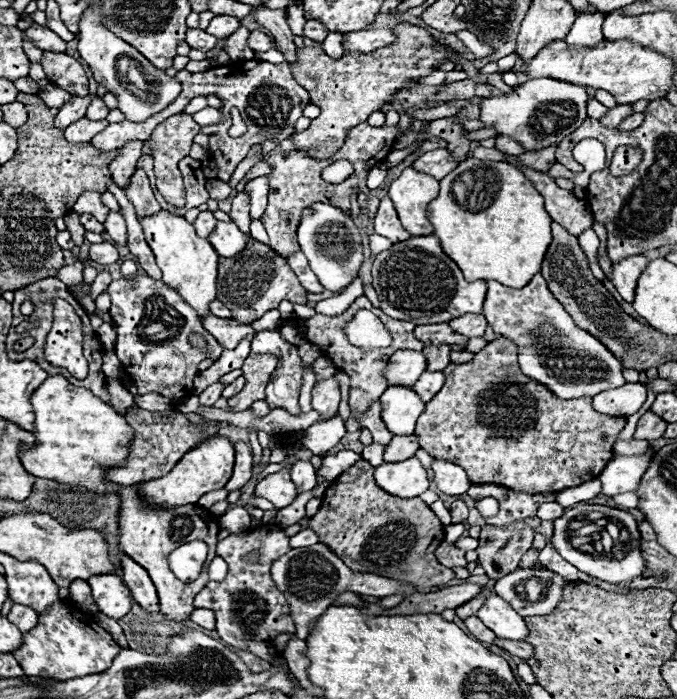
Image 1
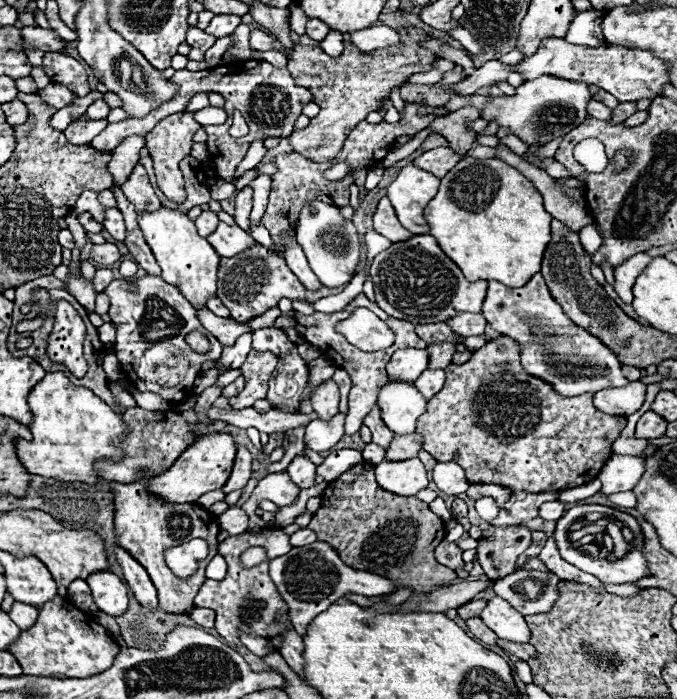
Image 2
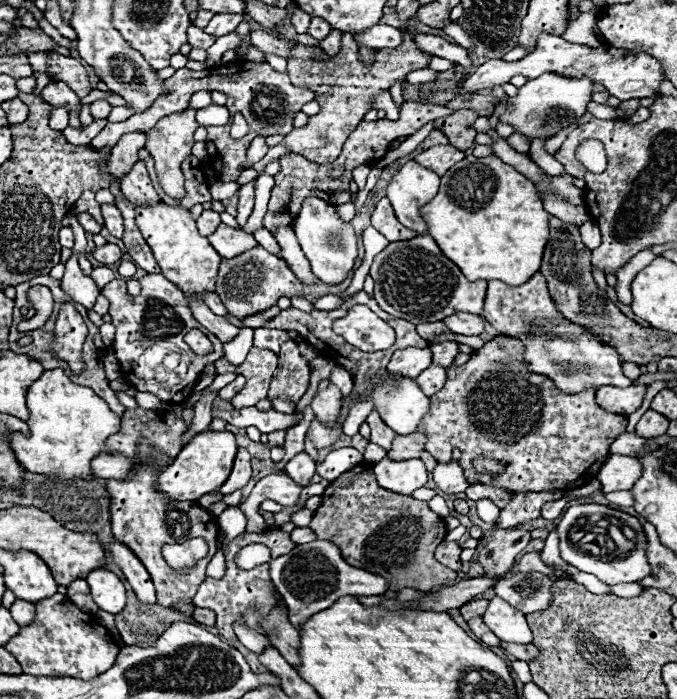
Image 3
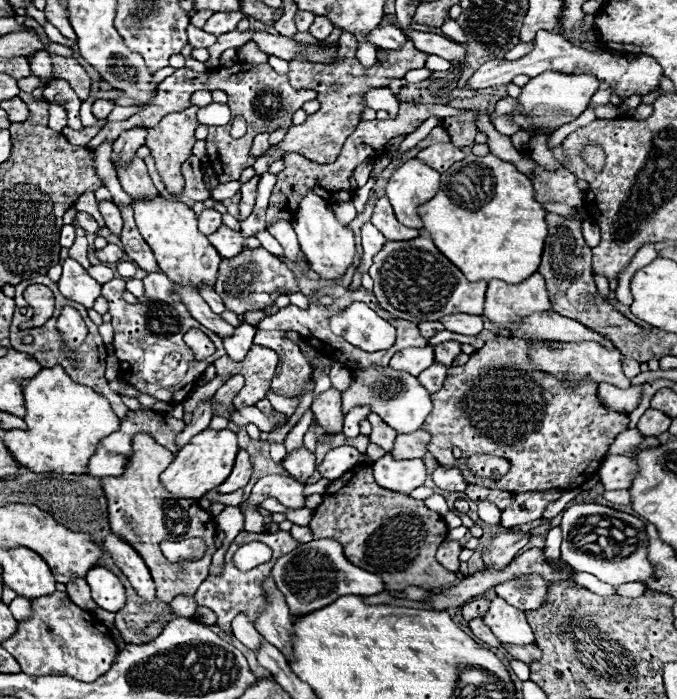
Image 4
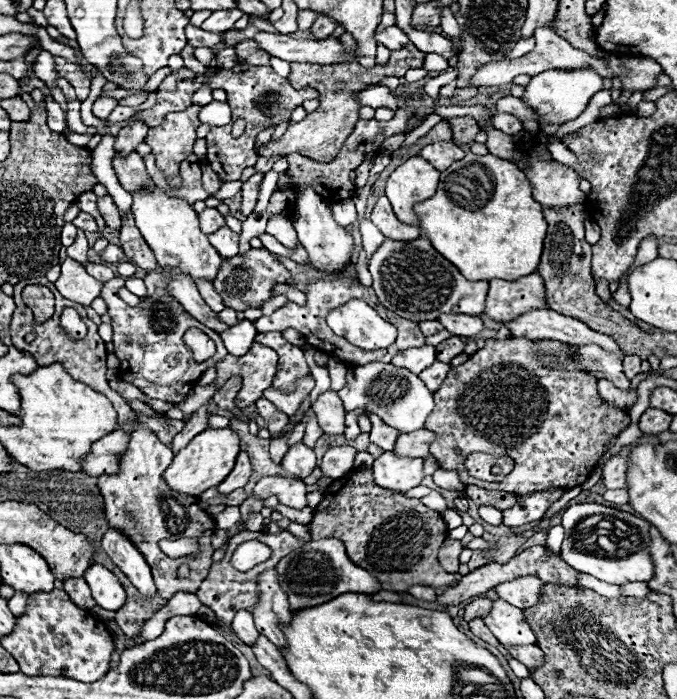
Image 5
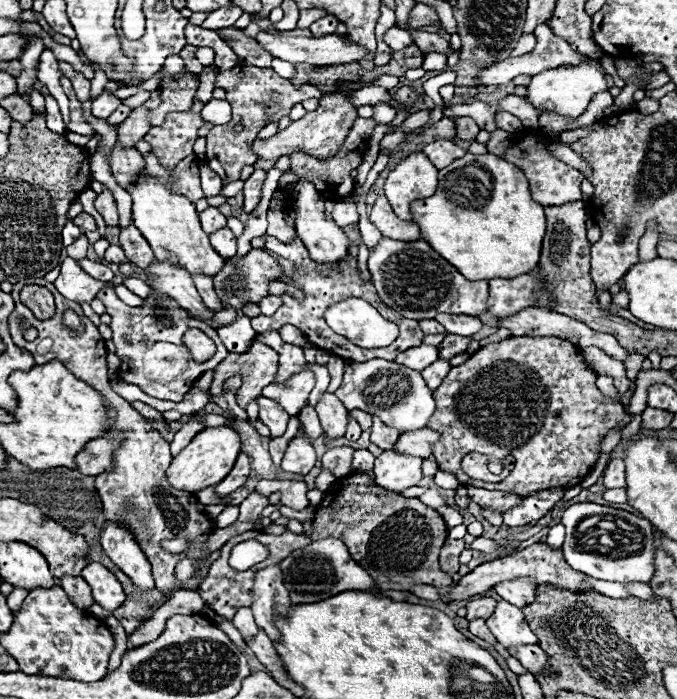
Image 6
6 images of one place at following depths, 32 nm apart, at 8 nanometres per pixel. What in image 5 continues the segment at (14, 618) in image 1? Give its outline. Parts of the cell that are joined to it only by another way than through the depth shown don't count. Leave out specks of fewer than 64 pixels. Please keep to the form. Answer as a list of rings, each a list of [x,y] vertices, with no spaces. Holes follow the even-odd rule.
[[[16,592],[14,598],[8,600],[8,606],[10,606],[10,610],[12,610],[14,616],[20,616],[22,612],[26,612],[26,596],[20,594],[20,592]]]

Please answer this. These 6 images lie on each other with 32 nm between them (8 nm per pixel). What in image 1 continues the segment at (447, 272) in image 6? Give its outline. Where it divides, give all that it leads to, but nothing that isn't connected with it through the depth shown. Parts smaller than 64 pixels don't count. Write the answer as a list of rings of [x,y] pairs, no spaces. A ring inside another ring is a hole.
[[[414,236],[404,244],[380,252],[372,266],[374,290],[380,298],[382,310],[396,318],[414,324],[450,322],[464,314],[482,314],[486,298],[486,282],[466,282],[460,268],[442,252],[436,236]]]

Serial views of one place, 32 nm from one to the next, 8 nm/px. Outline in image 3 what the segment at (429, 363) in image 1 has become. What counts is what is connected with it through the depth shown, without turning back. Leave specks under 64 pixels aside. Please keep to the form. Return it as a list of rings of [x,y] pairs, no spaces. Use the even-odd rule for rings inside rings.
[[[440,342],[440,344],[430,344],[432,350],[432,364],[448,368],[458,354],[458,342]]]

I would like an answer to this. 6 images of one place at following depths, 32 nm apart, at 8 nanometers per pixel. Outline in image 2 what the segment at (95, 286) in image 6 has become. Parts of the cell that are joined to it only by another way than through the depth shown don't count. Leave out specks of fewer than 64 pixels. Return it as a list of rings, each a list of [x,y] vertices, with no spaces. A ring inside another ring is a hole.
[[[74,248],[72,250],[72,264],[69,264],[71,270],[68,276],[68,282],[66,282],[66,290],[88,310],[88,312],[94,312],[94,298],[96,298],[96,292],[92,288],[92,282],[84,280],[82,274],[78,272],[77,263],[80,261],[80,250]]]

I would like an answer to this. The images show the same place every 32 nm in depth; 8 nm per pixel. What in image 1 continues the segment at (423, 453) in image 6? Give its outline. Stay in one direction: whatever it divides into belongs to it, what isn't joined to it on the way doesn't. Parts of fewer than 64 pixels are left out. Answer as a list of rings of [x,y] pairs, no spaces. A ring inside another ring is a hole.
[[[394,436],[384,450],[384,462],[408,460],[410,456],[416,454],[418,448],[420,446],[416,442],[416,436]]]

